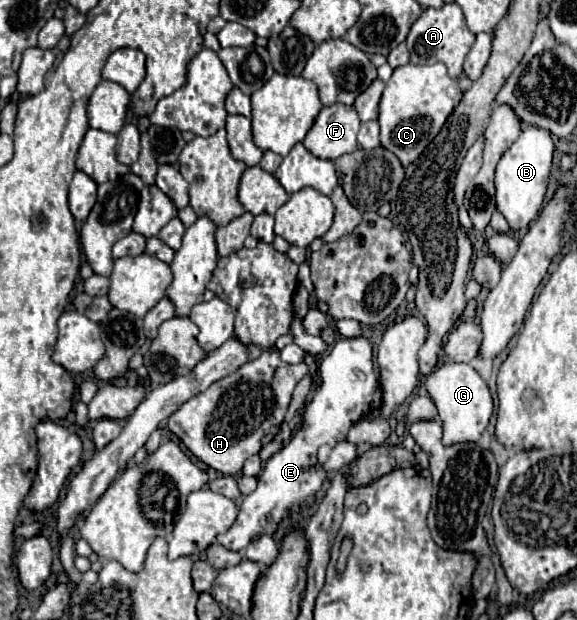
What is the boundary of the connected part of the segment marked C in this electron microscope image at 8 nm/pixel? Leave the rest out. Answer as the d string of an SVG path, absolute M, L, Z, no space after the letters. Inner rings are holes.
M402 65L396 67L386 89L380 99L380 143L388 151L392 151L404 167L420 157L420 153L432 143L438 135L440 127L452 113L452 109L460 103L462 91L458 81L452 79L446 71L446 65Z

